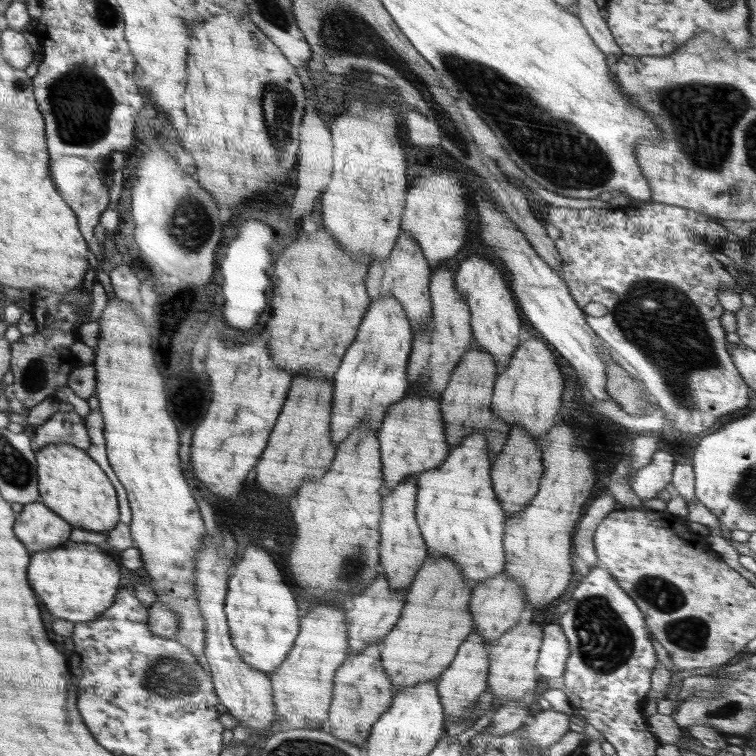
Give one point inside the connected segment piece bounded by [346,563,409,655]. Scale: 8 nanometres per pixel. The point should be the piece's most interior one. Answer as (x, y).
(372, 613)

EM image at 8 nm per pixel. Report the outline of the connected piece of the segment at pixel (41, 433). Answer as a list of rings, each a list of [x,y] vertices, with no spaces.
[[[74,410],[70,412],[58,411],[42,424],[32,425],[36,450],[48,443],[70,443],[82,450],[90,448],[90,435],[85,427],[85,420]]]

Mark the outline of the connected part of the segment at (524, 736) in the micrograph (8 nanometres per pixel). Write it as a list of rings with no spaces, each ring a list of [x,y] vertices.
[[[543,710],[535,716],[531,726],[521,727],[516,734],[530,747],[547,750],[567,734],[570,726],[570,715],[558,710]]]

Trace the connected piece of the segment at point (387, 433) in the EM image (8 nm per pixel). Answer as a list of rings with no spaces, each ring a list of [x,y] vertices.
[[[410,390],[408,394],[386,411],[377,437],[382,459],[383,490],[390,491],[402,479],[410,475],[418,476],[432,467],[442,464],[449,455],[442,419],[441,399],[430,395],[430,391]]]

